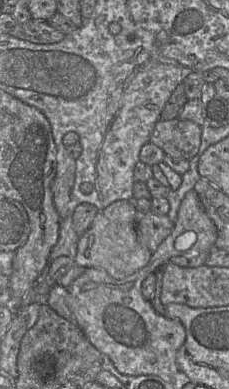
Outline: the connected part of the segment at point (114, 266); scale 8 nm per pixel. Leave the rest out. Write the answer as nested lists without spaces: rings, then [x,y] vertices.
[[[127,200],[115,201],[98,210],[90,227],[79,237],[75,259],[67,256],[54,259],[49,269],[50,278],[56,283],[74,265],[103,269],[115,279],[123,279],[144,267],[149,262],[152,252],[138,241],[136,214],[134,201]]]

